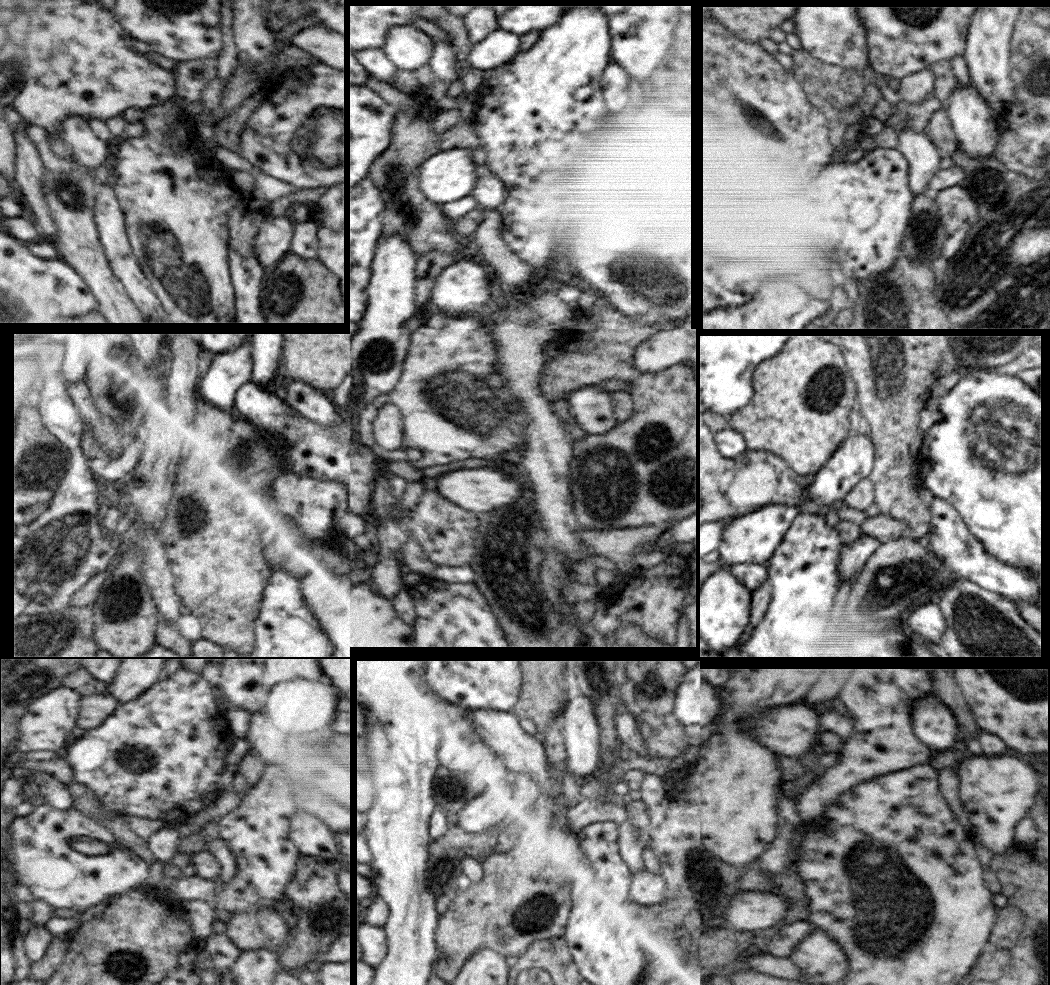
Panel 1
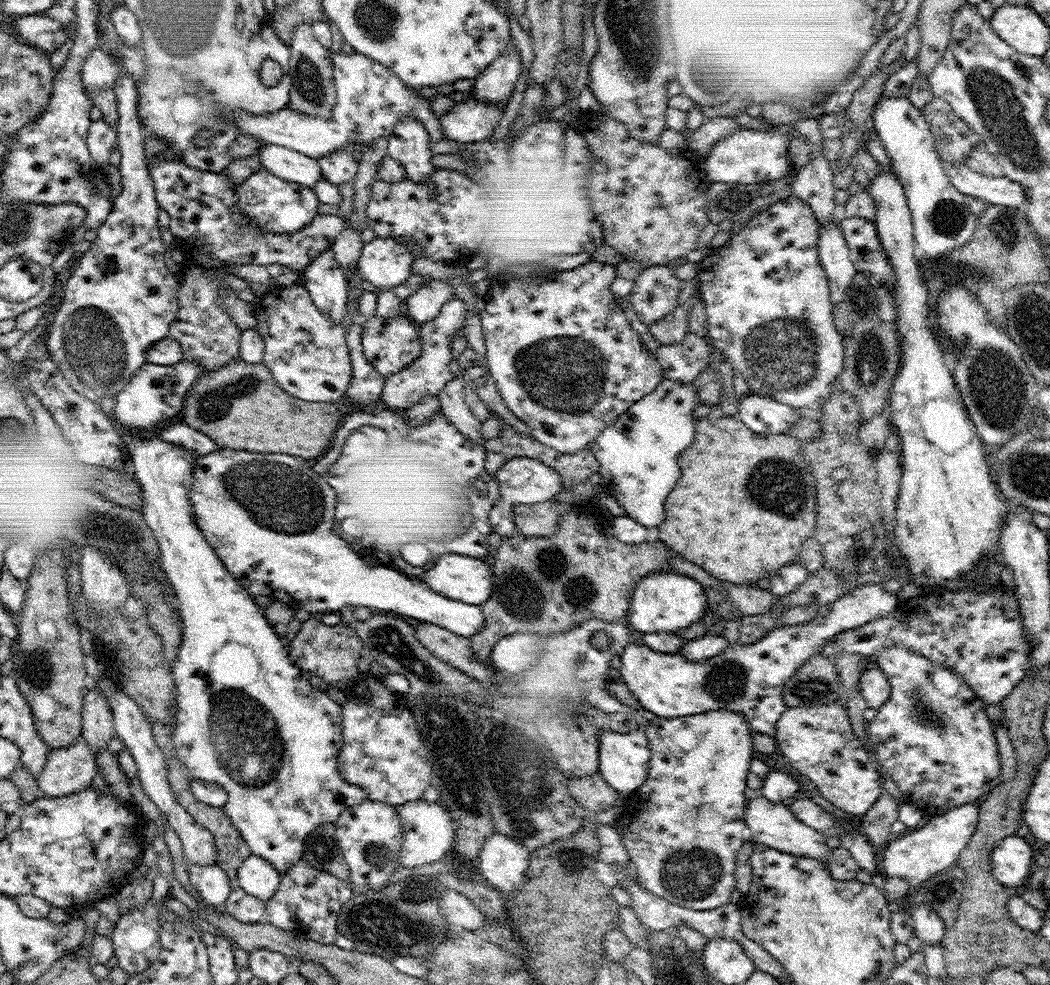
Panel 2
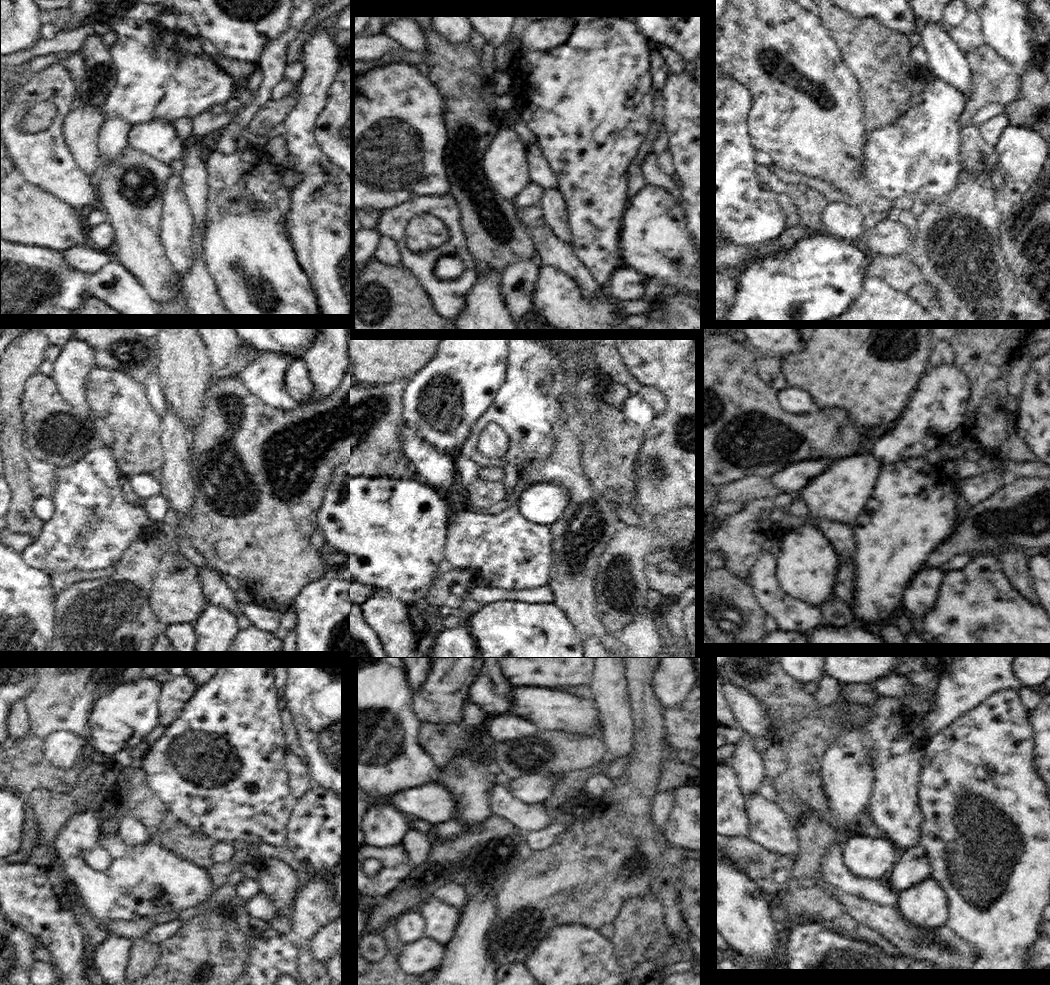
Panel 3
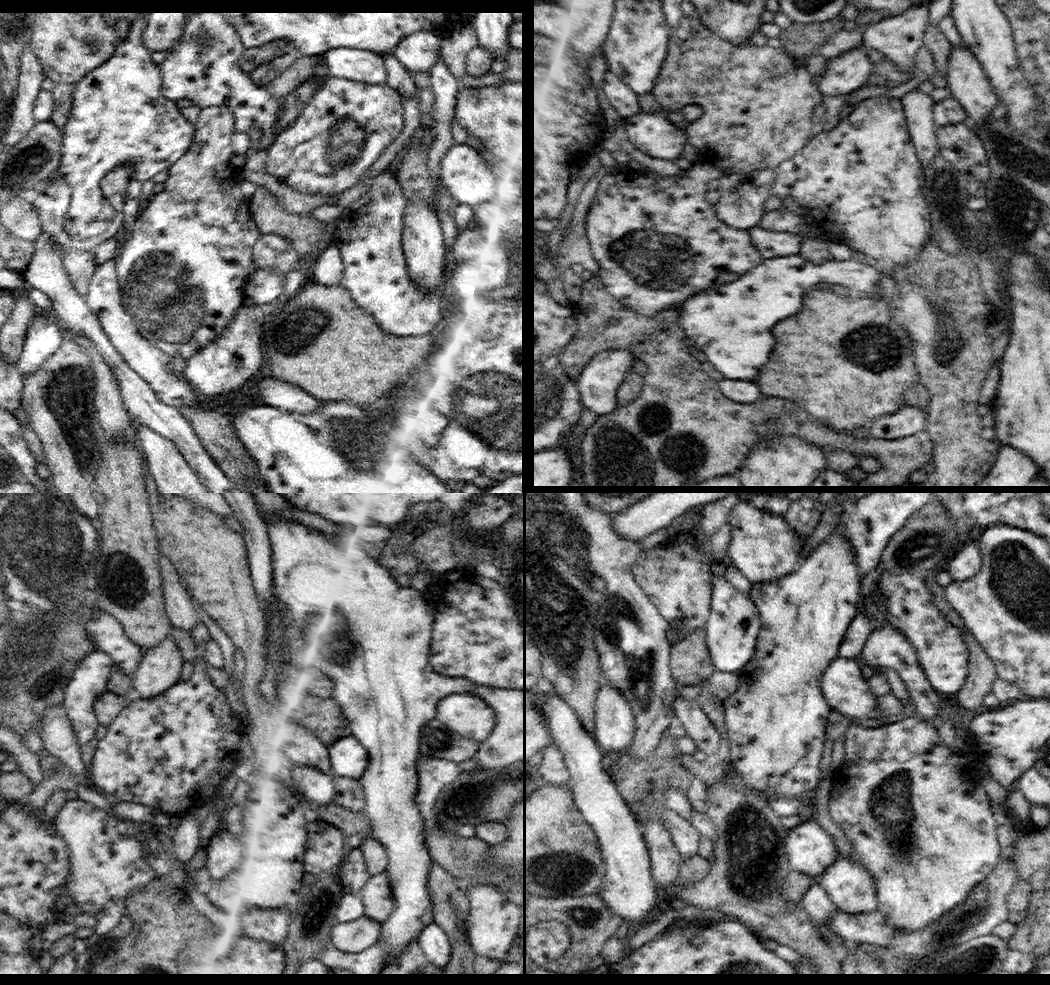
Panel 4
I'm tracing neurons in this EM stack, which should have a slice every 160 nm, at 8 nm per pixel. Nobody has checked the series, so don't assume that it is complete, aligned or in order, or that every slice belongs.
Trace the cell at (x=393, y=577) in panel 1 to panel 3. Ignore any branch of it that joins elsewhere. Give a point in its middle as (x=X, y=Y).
(x=443, y=700)

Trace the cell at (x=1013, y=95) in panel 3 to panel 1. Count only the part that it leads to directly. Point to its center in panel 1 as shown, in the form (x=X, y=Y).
(x=939, y=129)

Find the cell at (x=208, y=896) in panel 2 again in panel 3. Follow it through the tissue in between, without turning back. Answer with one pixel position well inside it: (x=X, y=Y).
(x=384, y=825)

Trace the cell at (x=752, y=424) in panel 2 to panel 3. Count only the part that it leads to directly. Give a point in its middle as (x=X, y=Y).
(x=780, y=297)

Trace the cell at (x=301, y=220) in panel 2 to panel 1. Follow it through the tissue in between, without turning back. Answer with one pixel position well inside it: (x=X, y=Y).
(x=318, y=132)

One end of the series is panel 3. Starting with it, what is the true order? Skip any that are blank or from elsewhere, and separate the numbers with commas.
3, 1, 4, 2

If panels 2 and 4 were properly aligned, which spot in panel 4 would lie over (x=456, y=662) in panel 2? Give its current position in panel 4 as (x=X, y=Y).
(x=553, y=551)

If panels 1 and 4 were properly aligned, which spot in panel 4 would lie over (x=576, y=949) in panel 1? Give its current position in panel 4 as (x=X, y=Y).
(x=602, y=903)

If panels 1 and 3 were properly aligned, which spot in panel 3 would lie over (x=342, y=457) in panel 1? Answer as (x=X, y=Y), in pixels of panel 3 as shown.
(x=411, y=458)

